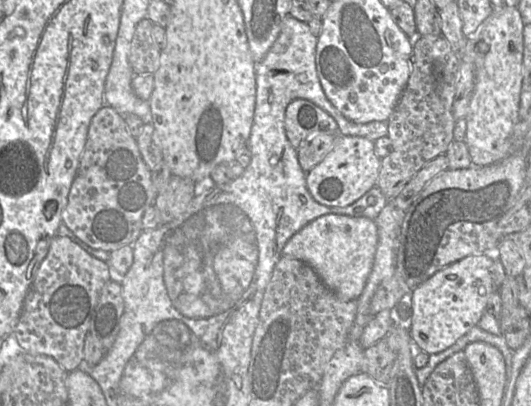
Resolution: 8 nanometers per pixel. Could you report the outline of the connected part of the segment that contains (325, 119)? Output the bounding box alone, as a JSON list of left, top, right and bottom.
[285,99,338,149]

